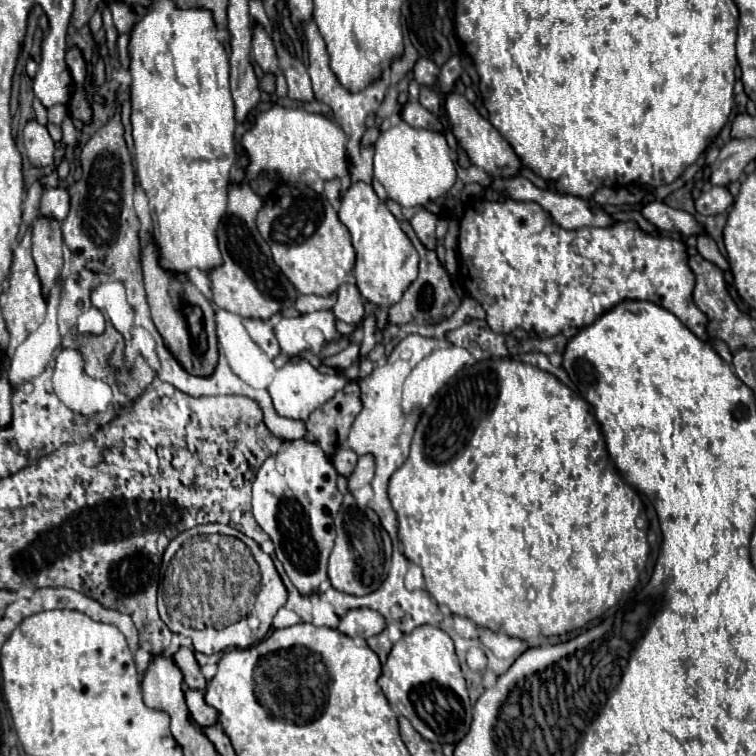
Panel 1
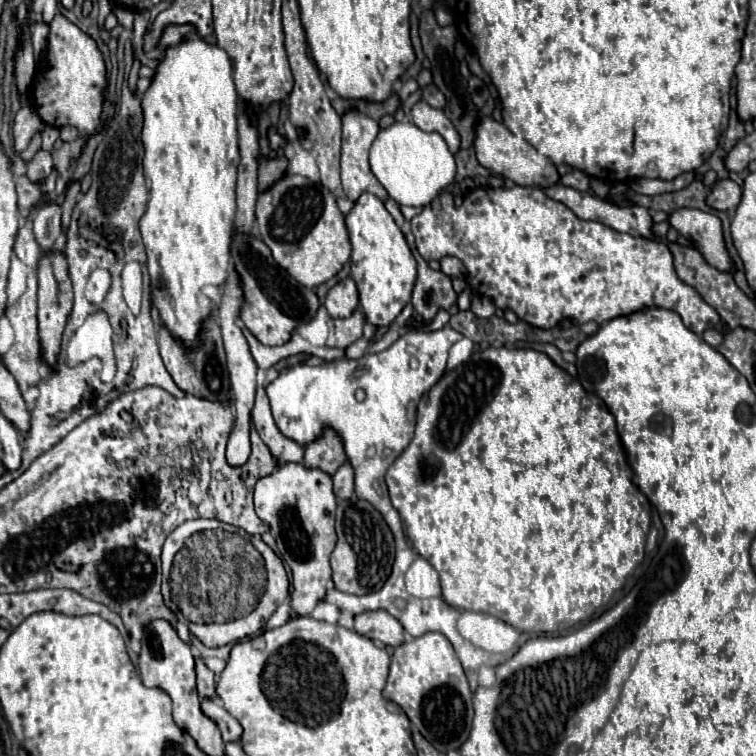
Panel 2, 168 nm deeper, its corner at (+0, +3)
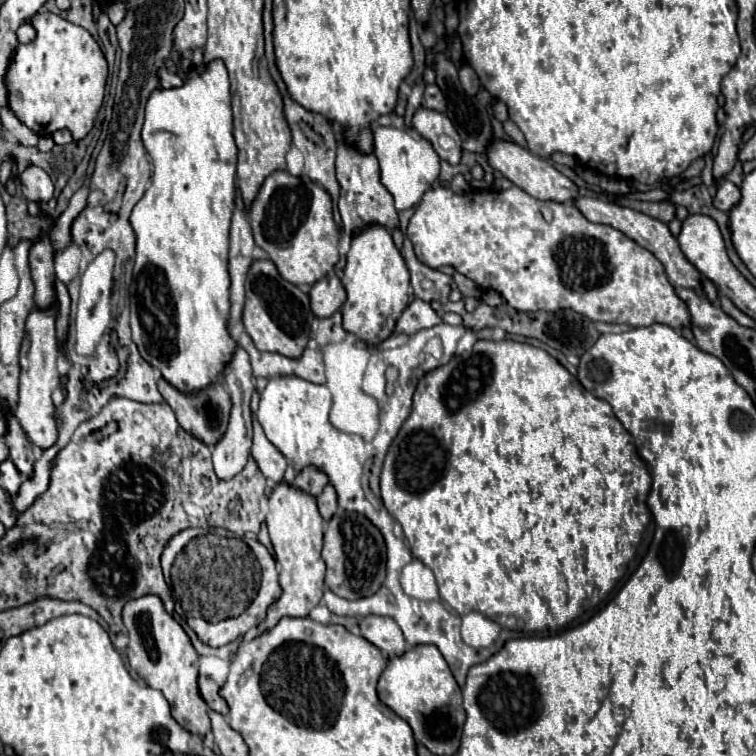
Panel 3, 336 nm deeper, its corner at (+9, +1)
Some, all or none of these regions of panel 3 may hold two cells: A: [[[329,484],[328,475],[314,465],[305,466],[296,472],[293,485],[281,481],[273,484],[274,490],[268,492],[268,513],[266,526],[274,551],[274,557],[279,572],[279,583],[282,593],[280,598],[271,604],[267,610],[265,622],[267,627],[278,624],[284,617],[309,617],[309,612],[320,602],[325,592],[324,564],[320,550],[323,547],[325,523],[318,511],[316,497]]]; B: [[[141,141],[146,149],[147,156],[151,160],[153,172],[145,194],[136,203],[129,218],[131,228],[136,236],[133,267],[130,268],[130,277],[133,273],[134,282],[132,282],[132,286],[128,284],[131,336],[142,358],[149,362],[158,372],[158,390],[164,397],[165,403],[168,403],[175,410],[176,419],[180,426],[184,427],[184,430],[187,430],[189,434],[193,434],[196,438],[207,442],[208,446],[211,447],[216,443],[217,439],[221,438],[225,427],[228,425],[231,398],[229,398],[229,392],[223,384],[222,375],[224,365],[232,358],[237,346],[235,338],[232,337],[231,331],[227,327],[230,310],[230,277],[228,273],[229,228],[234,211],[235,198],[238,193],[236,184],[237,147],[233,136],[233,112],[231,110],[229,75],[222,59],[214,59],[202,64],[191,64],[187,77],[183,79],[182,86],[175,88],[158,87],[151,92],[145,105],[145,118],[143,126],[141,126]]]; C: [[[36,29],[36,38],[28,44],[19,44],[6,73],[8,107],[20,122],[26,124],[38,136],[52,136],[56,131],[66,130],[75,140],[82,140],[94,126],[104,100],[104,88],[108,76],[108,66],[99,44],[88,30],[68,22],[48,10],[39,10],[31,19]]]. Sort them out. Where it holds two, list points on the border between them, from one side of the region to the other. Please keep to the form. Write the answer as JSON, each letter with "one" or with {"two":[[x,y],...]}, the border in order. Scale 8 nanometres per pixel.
{"A":{"two":[[293,486],[306,490],[315,497]]},"B":{"two":[[158,376],[162,376],[185,393],[197,390],[219,377],[221,378]]},"C":"one"}

